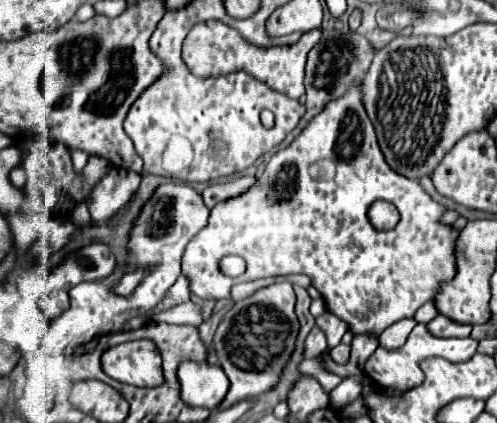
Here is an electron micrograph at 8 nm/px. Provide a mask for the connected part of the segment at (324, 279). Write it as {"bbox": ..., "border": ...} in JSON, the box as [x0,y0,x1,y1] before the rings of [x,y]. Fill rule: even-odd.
{"bbox":[183,84,459,338],"border":[[[357,84],[343,98],[327,104],[287,148],[275,152],[253,188],[243,192],[243,196],[221,200],[211,208],[207,226],[187,244],[183,276],[189,280],[191,294],[203,300],[223,300],[231,296],[231,288],[237,282],[307,274],[325,299],[328,310],[341,318],[355,336],[371,334],[379,338],[383,330],[397,320],[413,318],[419,306],[435,298],[443,282],[455,278],[455,244],[459,230],[441,222],[445,210],[447,206],[435,202],[417,180],[399,176],[399,172],[393,172],[385,162],[373,124],[361,104],[361,90]],[[379,198],[395,204],[399,210],[401,220],[393,230],[379,232],[367,218],[369,206]],[[229,254],[247,260],[245,274],[229,278],[219,270],[221,258]]]}

